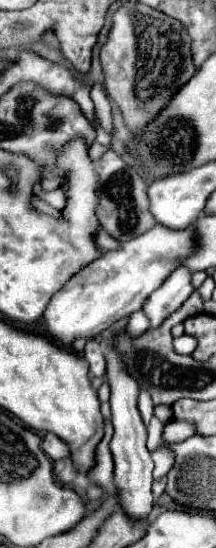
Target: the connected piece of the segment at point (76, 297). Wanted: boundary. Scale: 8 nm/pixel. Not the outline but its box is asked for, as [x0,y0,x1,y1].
[44,223,198,347]

